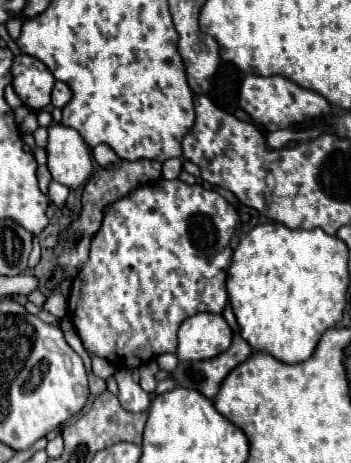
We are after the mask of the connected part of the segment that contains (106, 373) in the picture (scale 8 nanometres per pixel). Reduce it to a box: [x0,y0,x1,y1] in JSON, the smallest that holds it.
[91,356,115,380]

